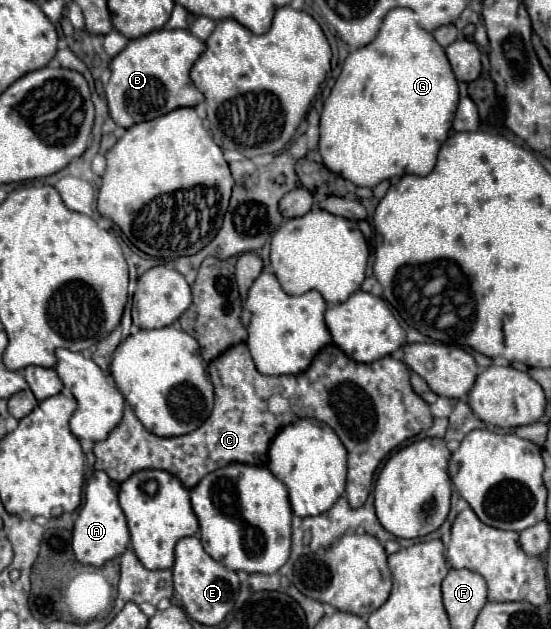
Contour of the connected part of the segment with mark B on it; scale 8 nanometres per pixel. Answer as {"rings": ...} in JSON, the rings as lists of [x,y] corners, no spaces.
{"rings":[[[159,29],[131,39],[111,61],[111,79],[105,85],[109,115],[119,127],[161,117],[177,107],[195,107],[203,101],[201,91],[189,79],[189,69],[205,51],[205,43],[187,29]]]}

